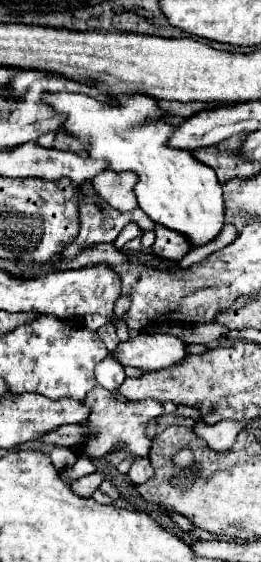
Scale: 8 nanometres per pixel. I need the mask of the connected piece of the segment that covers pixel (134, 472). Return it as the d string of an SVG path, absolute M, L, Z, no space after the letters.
M134 457L132 467L128 471L128 477L132 479L132 483L140 485L140 483L148 481L150 475L154 475L154 471L152 471L152 465L150 465L148 457Z

